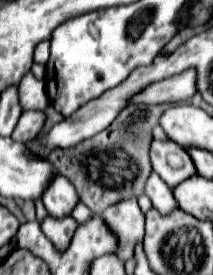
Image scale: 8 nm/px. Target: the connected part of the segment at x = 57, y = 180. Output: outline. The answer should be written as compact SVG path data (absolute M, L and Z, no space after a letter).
M56 172L54 180L50 180L46 192L42 194L42 202L50 216L64 218L78 204L78 194L76 194L74 186L62 174Z

